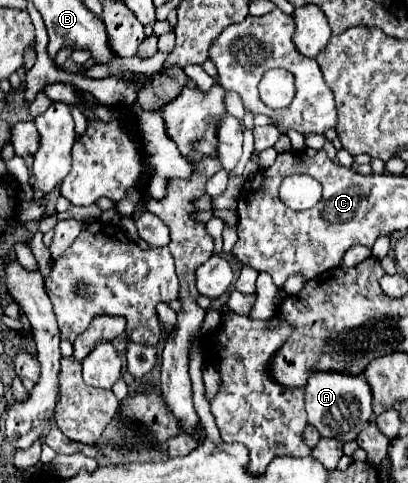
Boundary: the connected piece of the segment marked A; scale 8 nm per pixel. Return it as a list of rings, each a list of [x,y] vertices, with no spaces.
[[[314,372],[310,376],[306,390],[306,414],[308,424],[312,424],[322,438],[334,438],[340,442],[352,442],[372,418],[372,396],[370,386],[362,376],[340,376],[336,372]]]

